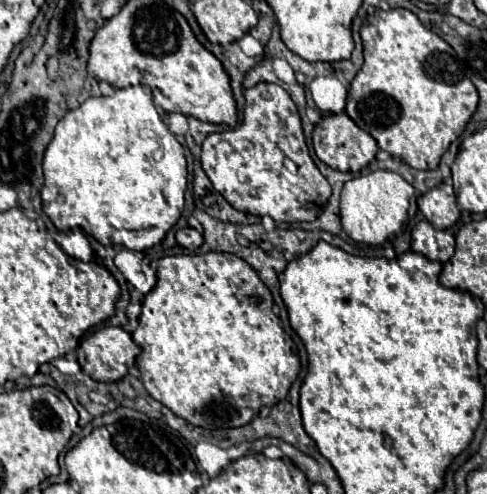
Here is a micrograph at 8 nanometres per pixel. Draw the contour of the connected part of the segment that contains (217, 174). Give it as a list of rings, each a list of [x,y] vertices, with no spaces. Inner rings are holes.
[[[260,81],[250,89],[244,89],[244,119],[240,127],[228,129],[222,133],[210,133],[202,143],[202,169],[212,181],[214,189],[228,199],[232,207],[238,211],[250,213],[250,215],[270,215],[276,223],[294,223],[294,221],[314,221],[322,209],[326,207],[330,199],[330,183],[324,179],[324,175],[318,171],[316,163],[312,161],[304,133],[302,133],[302,121],[298,115],[298,107],[288,95],[286,89],[282,89],[276,83]],[[284,159],[292,159],[298,167],[298,173],[290,173],[284,167]]]

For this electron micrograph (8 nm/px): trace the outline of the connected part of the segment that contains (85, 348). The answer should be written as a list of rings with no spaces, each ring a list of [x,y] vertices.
[[[102,327],[86,337],[78,349],[78,363],[94,381],[120,381],[136,363],[142,349],[122,327]]]

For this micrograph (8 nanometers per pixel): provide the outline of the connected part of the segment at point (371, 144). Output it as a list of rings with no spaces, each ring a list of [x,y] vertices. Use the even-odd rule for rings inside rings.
[[[340,113],[340,115],[328,115],[324,117],[316,129],[314,129],[314,151],[316,151],[316,157],[320,161],[324,161],[326,165],[330,165],[332,169],[338,169],[338,171],[350,171],[350,173],[358,173],[362,171],[364,167],[368,167],[368,163],[376,157],[378,153],[378,143],[376,139],[366,133],[364,129],[360,129],[346,113]]]

